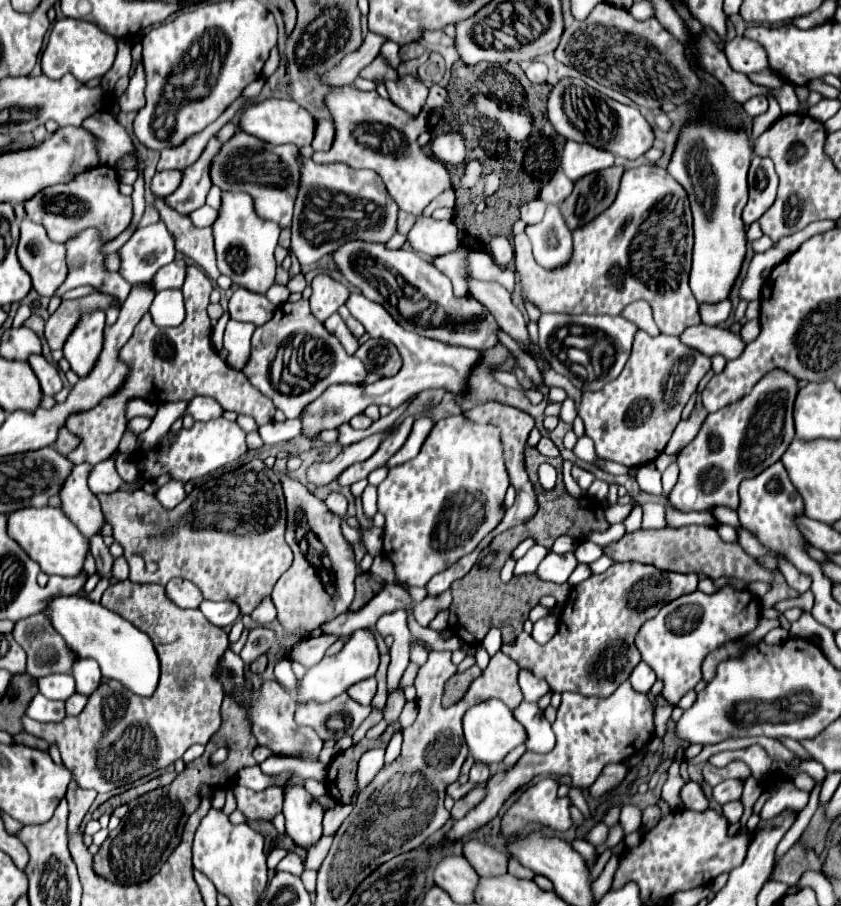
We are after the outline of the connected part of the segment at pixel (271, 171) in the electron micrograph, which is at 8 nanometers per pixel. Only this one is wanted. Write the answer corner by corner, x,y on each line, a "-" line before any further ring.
238,132
232,140
228,140
218,156
212,162
212,184
216,184
220,190
236,190
246,192
252,196
256,212
262,218
268,218
280,228
292,228
292,216
294,216
294,202
300,188
300,150
294,144
282,144
272,146
268,142
262,142
254,136
248,136
246,132

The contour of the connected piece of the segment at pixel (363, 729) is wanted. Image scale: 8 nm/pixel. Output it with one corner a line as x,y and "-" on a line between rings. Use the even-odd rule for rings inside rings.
373,708
368,718
360,725
358,730
354,732
352,735
353,738
353,745
357,744
362,738
365,737
366,732
372,728
374,725
376,725
378,722
380,722
384,717
384,708
381,710
378,710
376,708

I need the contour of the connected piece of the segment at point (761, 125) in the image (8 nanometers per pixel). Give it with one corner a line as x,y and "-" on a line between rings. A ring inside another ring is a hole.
768,96
768,102
770,102
770,110
764,112
762,116
756,116
756,118
752,120
752,138
758,138
760,134
764,134
764,132
782,116
776,98
774,98
774,96

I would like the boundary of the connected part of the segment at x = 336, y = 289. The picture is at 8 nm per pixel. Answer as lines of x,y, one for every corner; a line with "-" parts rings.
320,274
312,280
312,296
310,296
310,306
312,314
320,320
326,322
348,298
348,288
330,278
328,274

